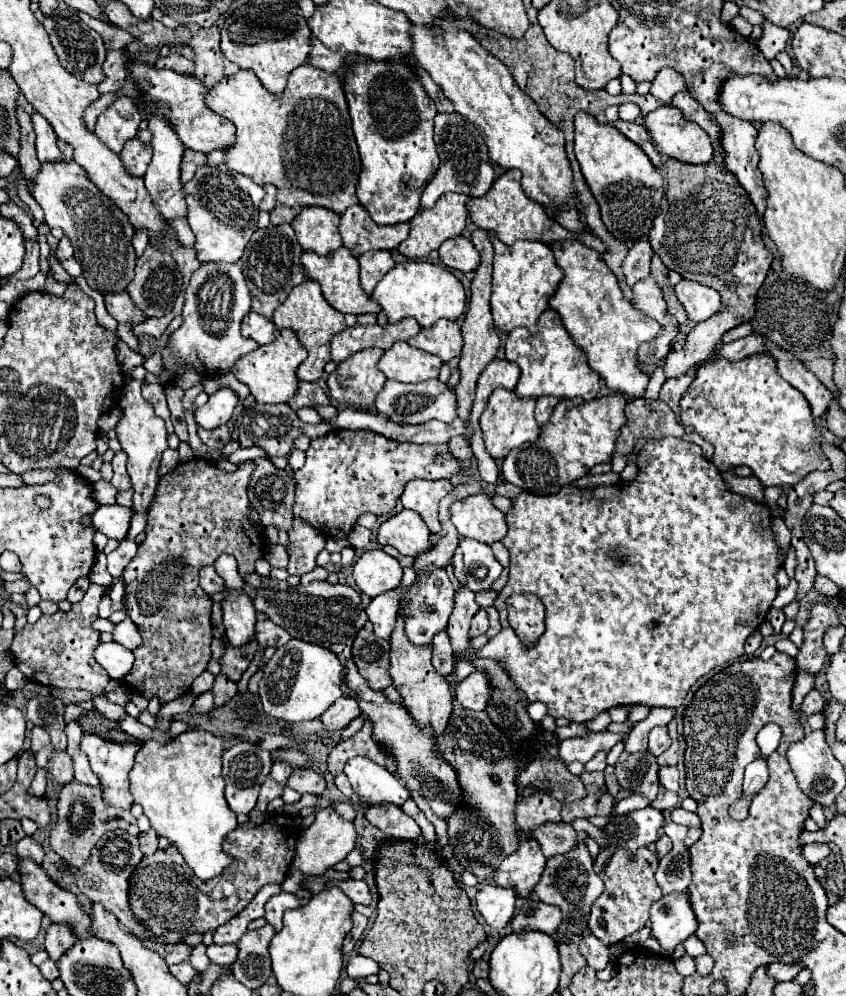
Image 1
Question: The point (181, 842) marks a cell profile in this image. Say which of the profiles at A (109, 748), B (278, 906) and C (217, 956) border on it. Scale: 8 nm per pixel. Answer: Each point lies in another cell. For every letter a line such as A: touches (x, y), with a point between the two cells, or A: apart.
A: touches (130, 773)
B: apart
C: apart

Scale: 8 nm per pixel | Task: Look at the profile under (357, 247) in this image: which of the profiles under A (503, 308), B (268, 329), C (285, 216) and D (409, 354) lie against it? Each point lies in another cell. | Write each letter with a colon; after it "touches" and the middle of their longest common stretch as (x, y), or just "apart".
A: apart
B: apart
C: apart
D: apart

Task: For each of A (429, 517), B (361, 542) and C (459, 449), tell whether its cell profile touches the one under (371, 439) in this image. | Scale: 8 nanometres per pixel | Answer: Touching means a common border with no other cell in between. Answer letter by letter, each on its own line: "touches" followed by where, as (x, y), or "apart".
A: touches (422, 478)
B: touches (351, 530)
C: touches (450, 454)

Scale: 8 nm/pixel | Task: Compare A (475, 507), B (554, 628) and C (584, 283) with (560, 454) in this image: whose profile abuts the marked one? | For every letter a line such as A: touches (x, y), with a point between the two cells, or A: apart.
A: apart
B: touches (547, 494)
C: touches (623, 394)

